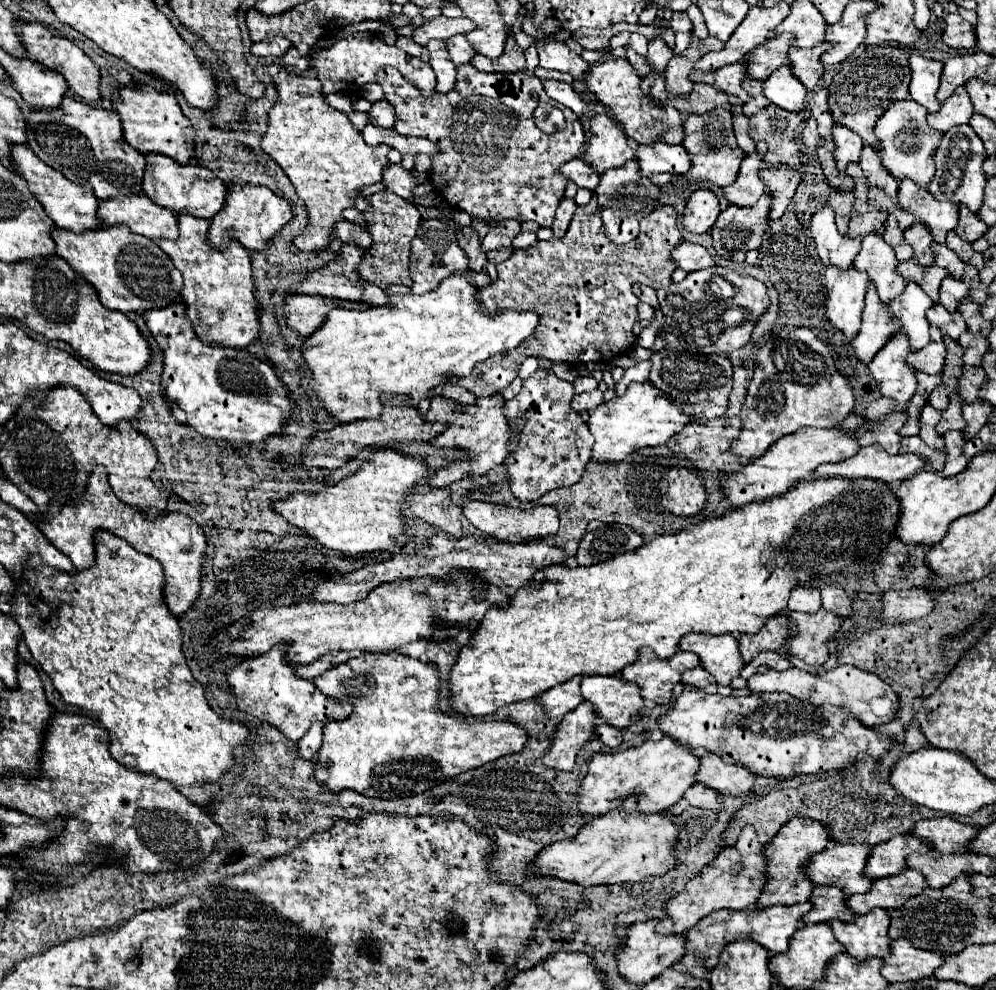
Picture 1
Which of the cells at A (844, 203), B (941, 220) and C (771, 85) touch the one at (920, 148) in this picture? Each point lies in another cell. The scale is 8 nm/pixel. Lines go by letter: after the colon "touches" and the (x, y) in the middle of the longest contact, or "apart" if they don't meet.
A: apart
B: touches (915, 182)
C: apart

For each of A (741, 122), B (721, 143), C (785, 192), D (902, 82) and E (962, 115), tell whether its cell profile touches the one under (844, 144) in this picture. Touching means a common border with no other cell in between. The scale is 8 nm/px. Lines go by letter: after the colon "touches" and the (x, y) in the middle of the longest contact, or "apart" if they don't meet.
A: apart
B: apart
C: apart
D: touches (851, 130)
E: apart

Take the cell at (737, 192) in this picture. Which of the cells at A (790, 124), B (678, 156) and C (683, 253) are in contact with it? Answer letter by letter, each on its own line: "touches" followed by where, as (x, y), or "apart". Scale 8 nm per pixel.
A: touches (765, 151)
B: apart
C: apart

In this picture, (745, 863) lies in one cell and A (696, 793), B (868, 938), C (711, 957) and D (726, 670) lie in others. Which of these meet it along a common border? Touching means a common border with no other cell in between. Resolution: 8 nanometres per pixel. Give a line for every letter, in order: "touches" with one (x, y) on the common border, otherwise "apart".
A: apart
B: apart
C: touches (715, 911)
D: apart

